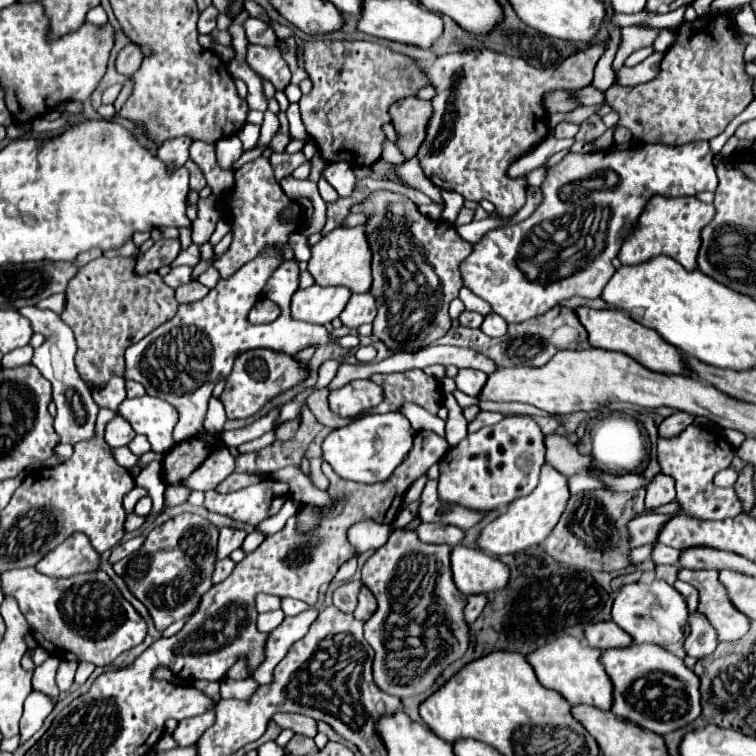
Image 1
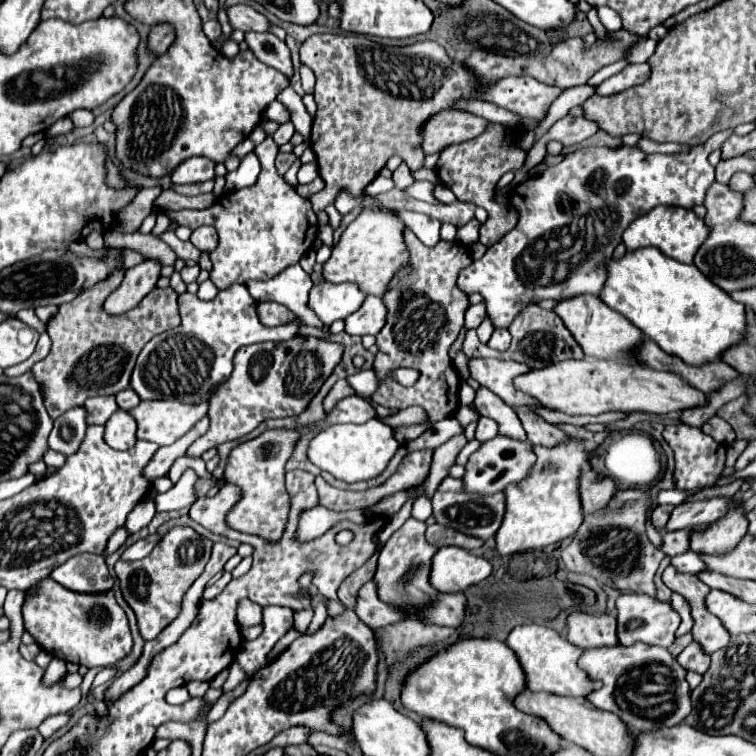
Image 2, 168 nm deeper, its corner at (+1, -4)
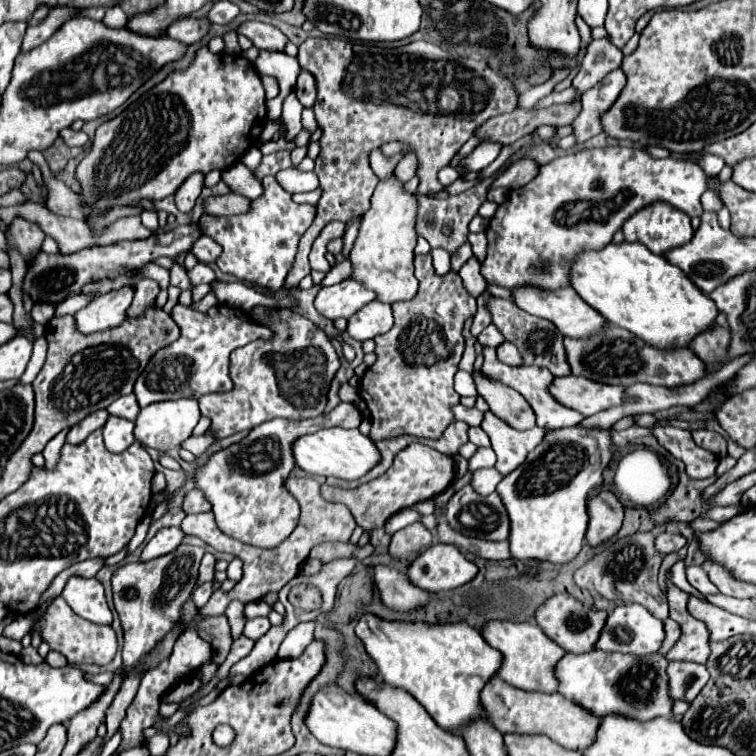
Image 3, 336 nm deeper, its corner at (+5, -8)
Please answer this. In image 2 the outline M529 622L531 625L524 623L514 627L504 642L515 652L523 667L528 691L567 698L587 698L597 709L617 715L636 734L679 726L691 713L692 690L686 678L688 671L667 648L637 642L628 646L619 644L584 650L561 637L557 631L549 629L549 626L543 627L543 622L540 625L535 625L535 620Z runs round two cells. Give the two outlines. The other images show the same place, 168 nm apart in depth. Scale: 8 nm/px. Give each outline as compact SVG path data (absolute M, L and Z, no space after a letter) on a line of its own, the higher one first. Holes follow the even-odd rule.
M535 620L529 622L531 625L524 623L514 627L504 642L515 652L523 667L527 677L528 691L585 699L600 688L602 683L592 679L589 673L578 665L584 649L573 645L565 637L561 637L557 631L549 629L549 626L543 627L543 622L540 625L535 625L537 622Z
M642 642L628 646L619 644L594 648L584 650L578 665L587 671L592 679L597 679L602 683L597 691L587 697L588 702L599 710L617 715L619 719L623 720L623 723L626 723L629 730L636 732L636 734L679 726L692 711L692 690L690 690L686 678L688 671L678 663L677 658L667 651L667 648Z

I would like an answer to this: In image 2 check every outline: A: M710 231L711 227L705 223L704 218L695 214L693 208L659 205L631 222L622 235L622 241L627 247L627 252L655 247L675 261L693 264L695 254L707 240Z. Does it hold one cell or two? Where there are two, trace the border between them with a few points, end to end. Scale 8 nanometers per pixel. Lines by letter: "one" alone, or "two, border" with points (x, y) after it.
A: one

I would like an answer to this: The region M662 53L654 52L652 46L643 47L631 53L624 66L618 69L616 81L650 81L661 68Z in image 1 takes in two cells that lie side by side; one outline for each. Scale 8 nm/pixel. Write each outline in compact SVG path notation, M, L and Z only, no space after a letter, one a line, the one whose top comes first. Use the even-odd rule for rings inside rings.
M652 46L643 47L639 50L636 50L634 53L631 53L630 56L625 60L625 67L634 67L635 65L640 64L641 61L648 58L654 53L654 48Z
M654 52L634 67L621 66L615 77L616 81L644 81L647 83L657 76L657 72L661 68L662 58L662 53Z

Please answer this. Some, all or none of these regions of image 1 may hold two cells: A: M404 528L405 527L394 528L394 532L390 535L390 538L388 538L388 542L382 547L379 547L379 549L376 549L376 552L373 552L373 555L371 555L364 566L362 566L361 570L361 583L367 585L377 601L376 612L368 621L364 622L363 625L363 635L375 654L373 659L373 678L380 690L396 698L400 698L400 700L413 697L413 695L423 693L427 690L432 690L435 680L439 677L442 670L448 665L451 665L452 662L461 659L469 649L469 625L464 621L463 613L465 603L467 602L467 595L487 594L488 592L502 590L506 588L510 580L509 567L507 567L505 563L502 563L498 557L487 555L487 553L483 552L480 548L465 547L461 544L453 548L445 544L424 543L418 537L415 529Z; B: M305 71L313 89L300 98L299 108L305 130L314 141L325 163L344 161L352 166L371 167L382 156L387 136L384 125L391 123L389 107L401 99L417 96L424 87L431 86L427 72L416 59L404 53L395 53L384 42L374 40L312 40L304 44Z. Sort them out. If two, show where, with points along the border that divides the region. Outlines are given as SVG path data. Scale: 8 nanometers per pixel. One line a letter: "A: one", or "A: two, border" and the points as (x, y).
A: two, border (453, 548), (449, 554), (451, 579), (455, 586), (466, 596)
B: one

